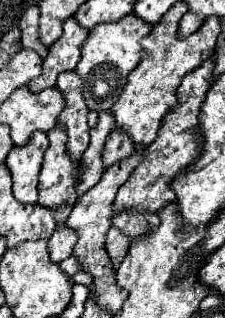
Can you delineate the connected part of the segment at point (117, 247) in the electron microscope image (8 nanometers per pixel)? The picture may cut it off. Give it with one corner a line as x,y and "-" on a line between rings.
110,227
108,237
106,237
106,251
112,259
114,269
120,267
126,251
128,251
128,245
130,245
130,237
126,233
122,233
118,227

